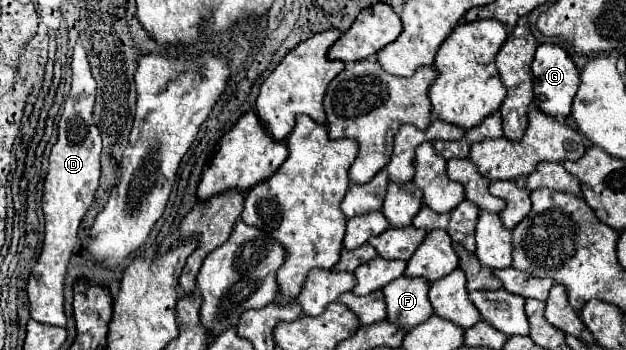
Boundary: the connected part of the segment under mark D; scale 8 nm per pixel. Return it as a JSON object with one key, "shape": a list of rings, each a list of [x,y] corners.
{"shape":[[[80,44],[74,46],[72,54],[72,88],[64,102],[64,112],[58,122],[58,140],[50,152],[50,168],[44,180],[42,212],[46,220],[44,246],[36,266],[28,278],[28,300],[30,316],[36,322],[66,328],[64,314],[64,276],[72,256],[72,248],[78,242],[78,228],[92,206],[98,180],[100,180],[100,150],[102,138],[92,120],[92,106],[96,96],[96,80],[92,78],[86,52]]]}

